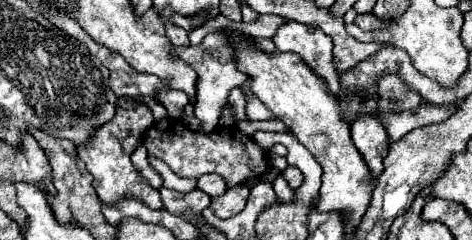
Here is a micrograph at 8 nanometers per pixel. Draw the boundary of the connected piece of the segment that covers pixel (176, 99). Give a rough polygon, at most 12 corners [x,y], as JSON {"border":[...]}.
{"border":[[179,90],[156,93],[170,117],[181,118],[189,103]]}

